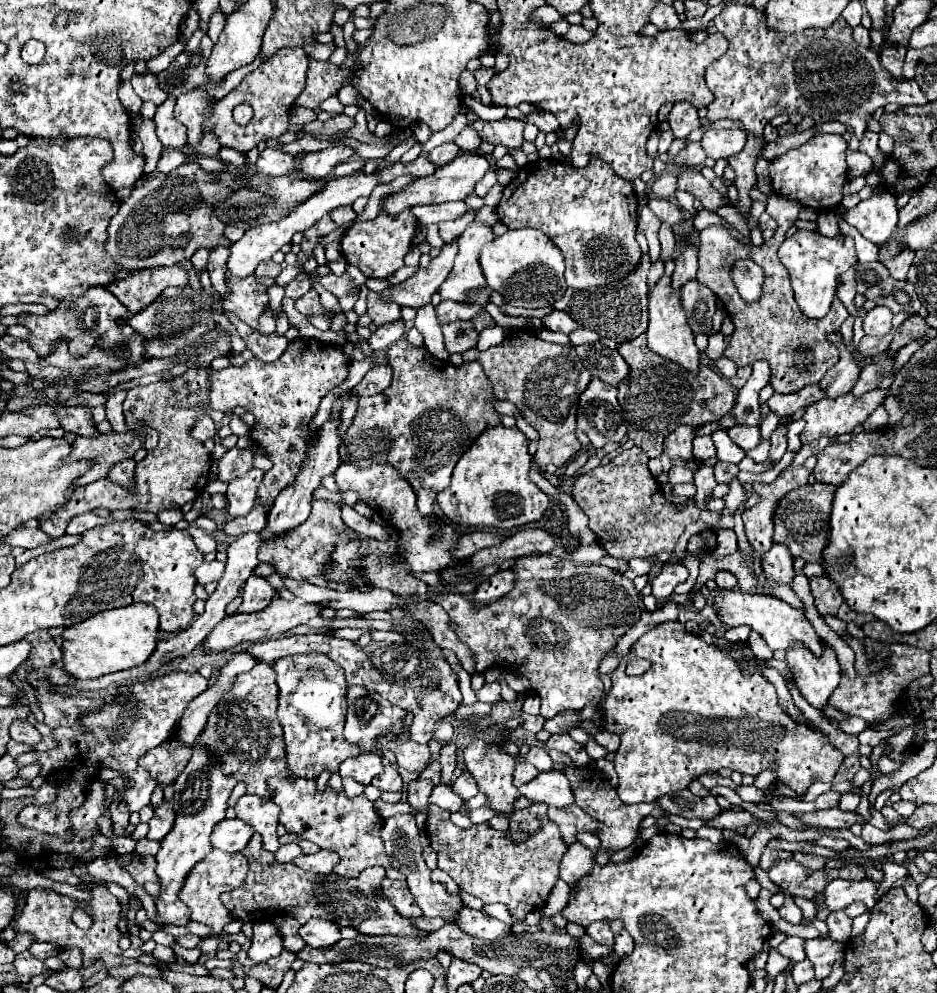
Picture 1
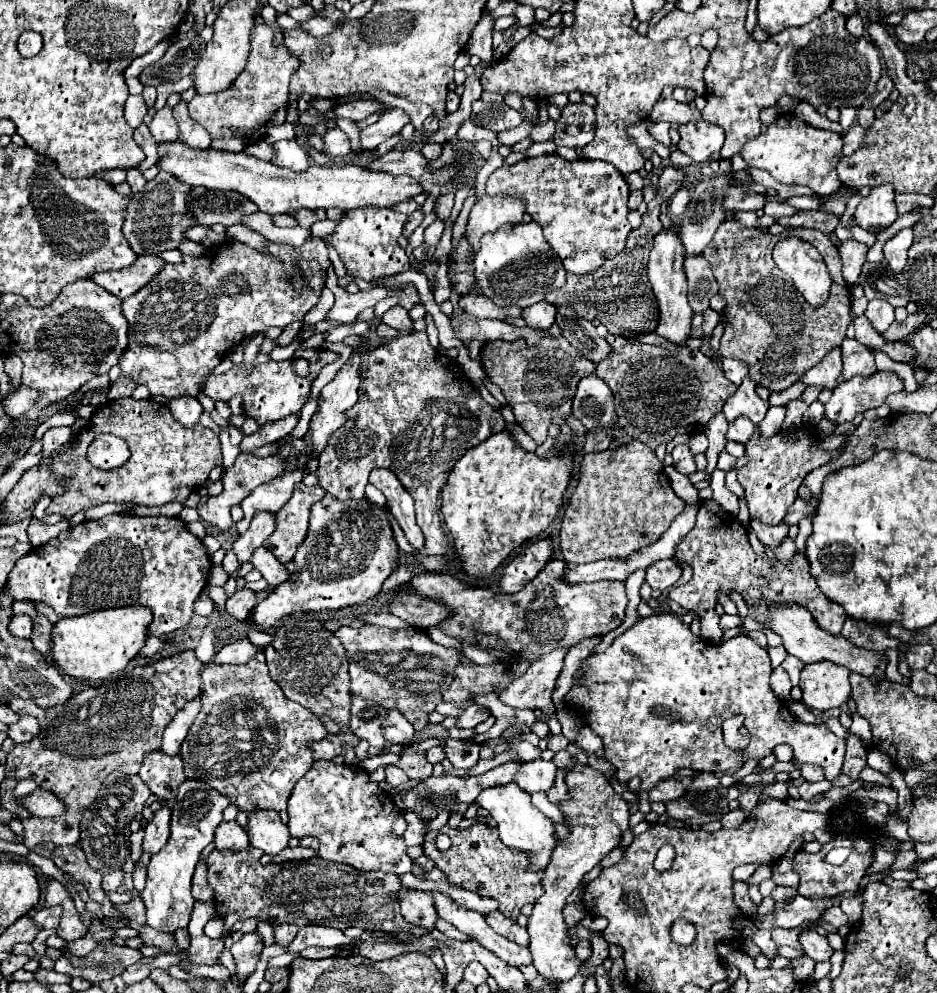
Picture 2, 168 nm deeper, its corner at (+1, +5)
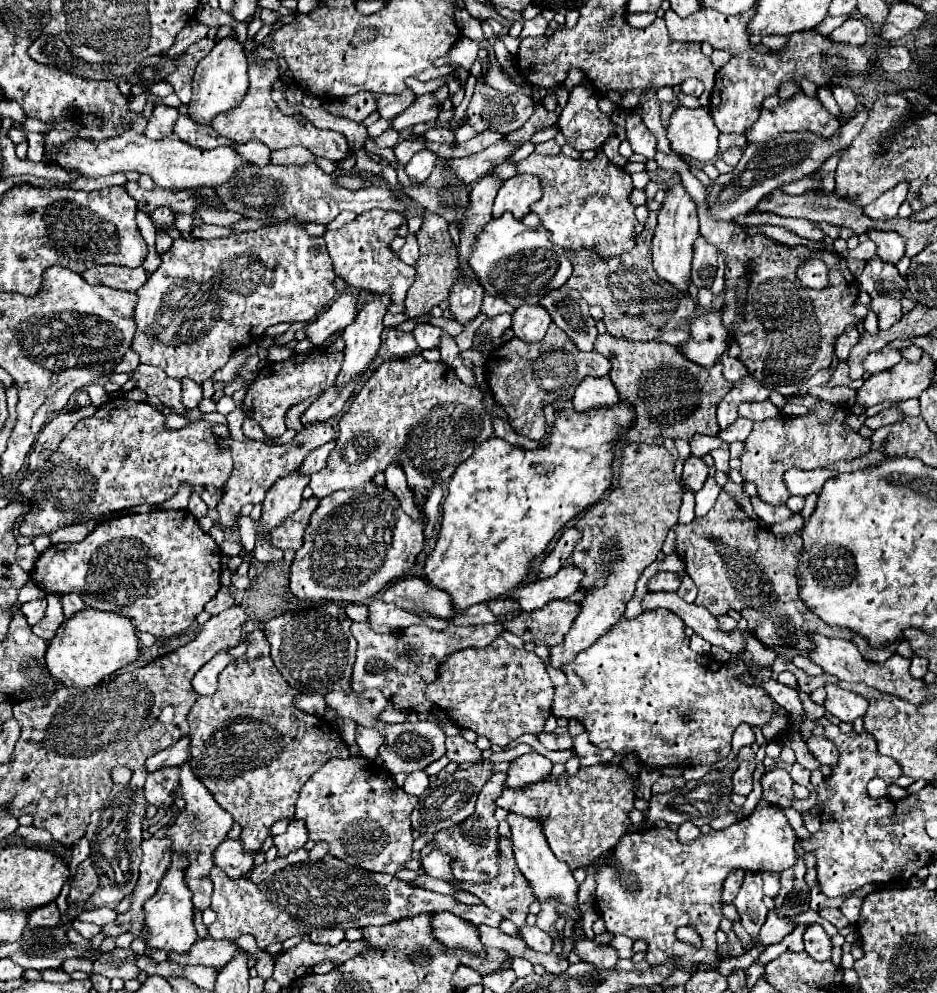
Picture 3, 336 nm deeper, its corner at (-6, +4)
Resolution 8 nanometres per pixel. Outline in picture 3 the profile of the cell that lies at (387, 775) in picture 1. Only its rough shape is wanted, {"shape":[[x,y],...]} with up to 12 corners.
{"shape":[[413,772],[405,778],[403,790],[421,796],[429,786],[427,772]]}

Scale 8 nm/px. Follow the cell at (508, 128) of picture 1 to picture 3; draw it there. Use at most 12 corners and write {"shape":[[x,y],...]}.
{"shape":[[477,82],[455,140],[495,130],[505,136],[533,114],[529,94]]}

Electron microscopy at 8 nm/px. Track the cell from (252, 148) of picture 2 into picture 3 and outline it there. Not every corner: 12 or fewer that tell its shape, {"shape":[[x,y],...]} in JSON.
{"shape":[[303,146],[271,152],[271,164],[303,164],[315,156]]}

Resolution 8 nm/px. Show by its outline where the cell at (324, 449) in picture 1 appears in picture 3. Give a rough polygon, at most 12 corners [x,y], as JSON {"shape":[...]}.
{"shape":[[385,294],[363,300],[341,338],[345,360],[335,388],[369,370],[381,348]]}

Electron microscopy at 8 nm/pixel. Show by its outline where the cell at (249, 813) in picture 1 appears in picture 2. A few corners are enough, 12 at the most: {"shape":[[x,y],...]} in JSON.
{"shape":[[276,811],[248,819],[250,845],[268,855],[288,847],[290,831]]}

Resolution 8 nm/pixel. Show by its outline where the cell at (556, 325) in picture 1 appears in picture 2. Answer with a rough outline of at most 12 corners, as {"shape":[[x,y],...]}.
{"shape":[[546,301],[522,309],[530,329],[554,325],[556,309]]}

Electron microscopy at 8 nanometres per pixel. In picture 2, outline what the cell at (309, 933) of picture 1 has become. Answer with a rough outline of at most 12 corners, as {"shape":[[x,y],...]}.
{"shape":[[306,925],[288,953],[306,947],[338,947],[348,939],[340,929]]}

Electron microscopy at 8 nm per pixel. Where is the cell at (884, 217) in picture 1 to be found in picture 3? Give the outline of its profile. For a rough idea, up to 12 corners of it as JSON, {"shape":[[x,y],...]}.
{"shape":[[907,182],[883,192],[863,212],[873,220],[895,218]]}

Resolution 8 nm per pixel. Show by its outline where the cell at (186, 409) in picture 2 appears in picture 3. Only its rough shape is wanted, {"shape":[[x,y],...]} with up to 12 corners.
{"shape":[[183,380],[181,402],[193,410],[201,402],[201,386]]}

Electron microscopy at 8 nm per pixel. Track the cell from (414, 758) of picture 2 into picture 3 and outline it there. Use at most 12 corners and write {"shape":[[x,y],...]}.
{"shape":[[439,722],[387,724],[379,748],[389,774],[445,756]]}

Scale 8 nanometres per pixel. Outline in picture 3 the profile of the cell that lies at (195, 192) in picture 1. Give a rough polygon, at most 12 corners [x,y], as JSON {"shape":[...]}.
{"shape":[[169,208],[151,212],[159,232],[163,226],[175,224],[175,212]]}

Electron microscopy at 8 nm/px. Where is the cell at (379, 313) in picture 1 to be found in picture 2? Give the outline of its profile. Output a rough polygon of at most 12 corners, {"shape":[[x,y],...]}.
{"shape":[[392,307],[382,323],[400,333],[412,331],[412,319],[404,307]]}

